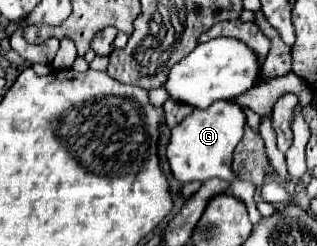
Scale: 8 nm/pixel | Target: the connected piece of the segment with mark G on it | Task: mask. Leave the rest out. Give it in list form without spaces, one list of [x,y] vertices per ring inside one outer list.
[[[216,101],[212,107],[204,111],[194,109],[192,115],[184,117],[184,121],[172,129],[172,137],[168,143],[168,161],[174,177],[182,183],[208,181],[212,177],[228,181],[231,193],[245,203],[249,218],[255,225],[262,219],[254,200],[256,187],[252,182],[234,179],[234,173],[230,169],[234,147],[242,141],[244,135],[244,125],[246,125],[246,113],[234,101]]]

